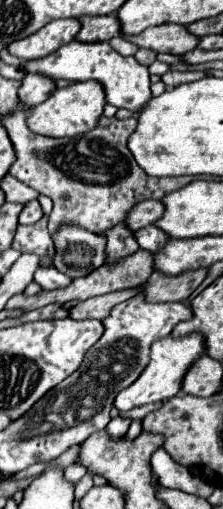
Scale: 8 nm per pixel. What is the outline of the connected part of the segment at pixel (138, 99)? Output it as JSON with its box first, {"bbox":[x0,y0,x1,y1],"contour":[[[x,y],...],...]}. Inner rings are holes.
{"bbox":[25,42,151,112],"contour":[[[69,42],[61,46],[51,56],[45,56],[41,60],[25,62],[25,68],[29,72],[41,72],[53,80],[71,80],[71,82],[83,82],[83,80],[99,80],[105,88],[107,102],[115,108],[125,108],[131,112],[141,112],[145,104],[151,100],[151,80],[149,80],[149,68],[145,64],[139,64],[133,56],[121,56],[115,52],[107,42],[95,42],[95,44],[83,44],[83,42]]]}

